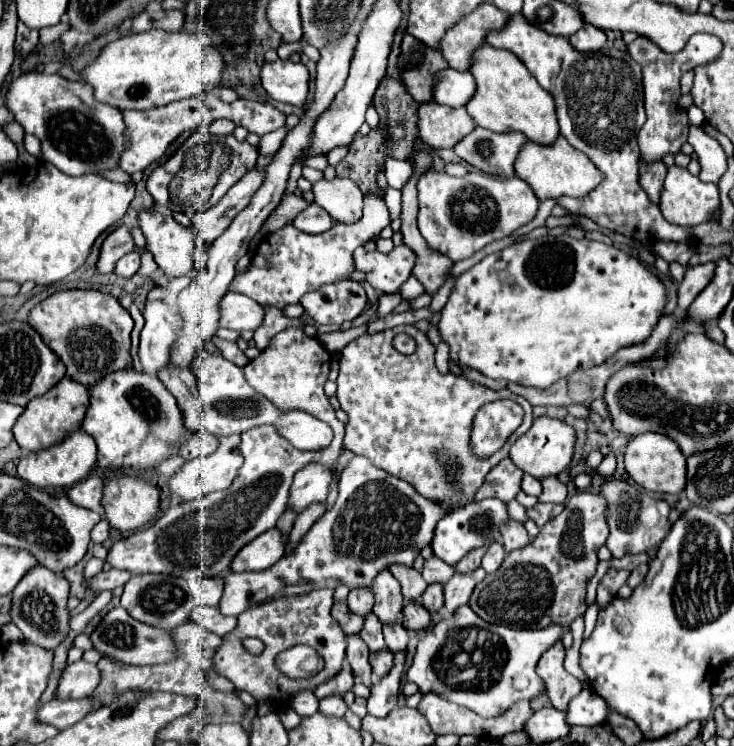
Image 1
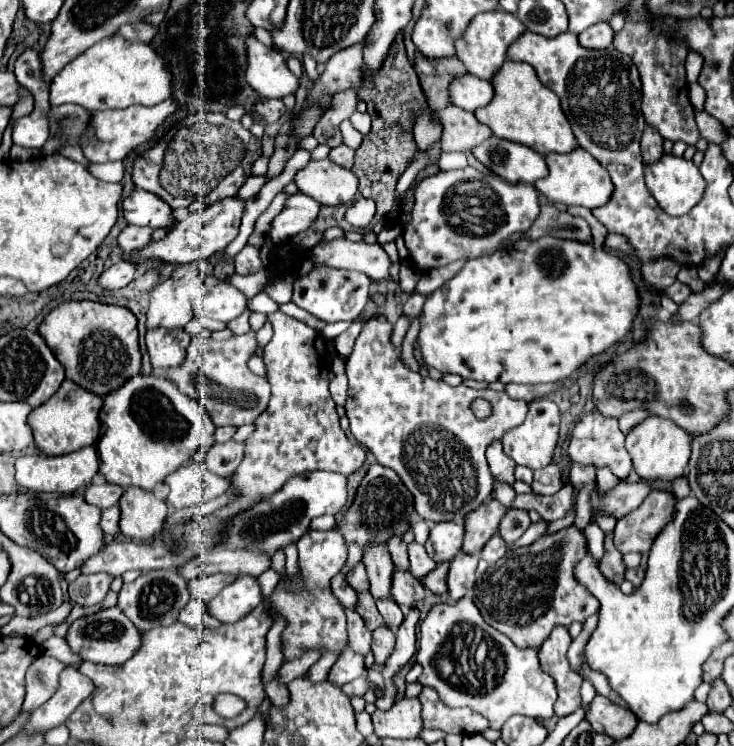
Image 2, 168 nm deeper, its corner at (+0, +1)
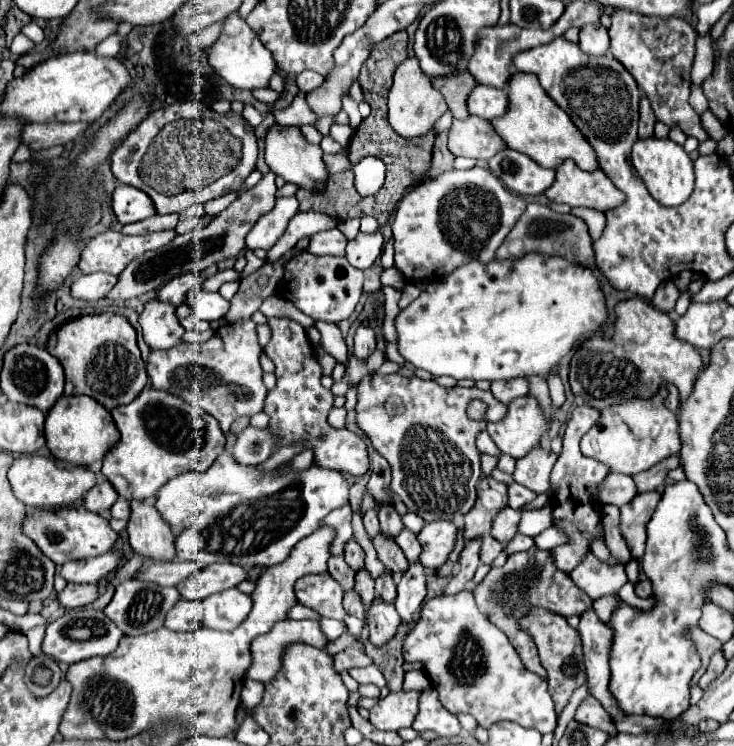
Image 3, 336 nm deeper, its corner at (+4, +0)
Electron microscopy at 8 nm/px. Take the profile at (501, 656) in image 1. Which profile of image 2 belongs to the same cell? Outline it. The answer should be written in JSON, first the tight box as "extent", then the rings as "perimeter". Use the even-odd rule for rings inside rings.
{"extent":[416,596,556,730],"perimeter":[[[464,596],[452,604],[434,604],[420,624],[416,662],[424,670],[418,682],[434,688],[450,708],[468,706],[484,714],[494,730],[500,730],[514,714],[548,720],[554,716],[556,686],[542,672],[536,654],[536,648],[518,648],[506,634],[486,624],[472,598]]]}

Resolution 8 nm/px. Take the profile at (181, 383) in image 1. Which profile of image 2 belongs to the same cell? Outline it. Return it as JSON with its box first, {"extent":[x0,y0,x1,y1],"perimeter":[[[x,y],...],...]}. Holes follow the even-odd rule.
{"extent":[146,330,190,372],"perimeter":[[[152,330],[146,334],[146,346],[154,372],[166,372],[184,362],[190,336],[184,330]]]}

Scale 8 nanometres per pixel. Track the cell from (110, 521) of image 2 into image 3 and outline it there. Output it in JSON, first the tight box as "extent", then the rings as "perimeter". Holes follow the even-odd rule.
{"extent":[110,497,130,519],"perimeter":[[[118,497],[118,501],[110,509],[110,515],[116,519],[128,519],[130,517],[130,501],[124,497]]]}

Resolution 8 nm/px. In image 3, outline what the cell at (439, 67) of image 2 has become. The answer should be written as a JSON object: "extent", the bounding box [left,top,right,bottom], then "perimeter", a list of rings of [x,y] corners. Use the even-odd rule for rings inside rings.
{"extent":[432,71,476,119],"perimeter":[[[468,71],[460,75],[450,75],[448,79],[434,79],[432,83],[444,95],[448,109],[456,119],[466,119],[470,115],[466,109],[466,99],[470,91],[476,87],[476,79]]]}

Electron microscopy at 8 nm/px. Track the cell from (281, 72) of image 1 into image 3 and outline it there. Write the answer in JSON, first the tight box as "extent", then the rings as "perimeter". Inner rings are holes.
{"extent":[208,11,276,89],"perimeter":[[[232,11],[224,23],[222,33],[208,49],[208,63],[216,71],[218,77],[222,77],[226,83],[230,83],[236,89],[256,89],[256,87],[268,87],[268,81],[272,73],[276,71],[276,63],[270,55],[270,51],[262,45],[258,35],[246,25],[246,21],[238,15],[238,11]]]}

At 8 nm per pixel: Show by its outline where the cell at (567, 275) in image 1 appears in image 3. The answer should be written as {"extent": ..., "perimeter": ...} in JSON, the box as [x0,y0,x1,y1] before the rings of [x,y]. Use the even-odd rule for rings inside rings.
{"extent":[394,255,606,381],"perimeter":[[[524,255],[522,259],[490,263],[472,261],[446,277],[434,279],[426,285],[418,299],[396,315],[394,327],[400,355],[418,369],[424,369],[436,377],[448,375],[454,379],[472,381],[504,381],[528,375],[548,375],[554,371],[560,359],[580,343],[582,337],[596,331],[606,319],[606,299],[590,269],[570,265],[562,257]]]}

